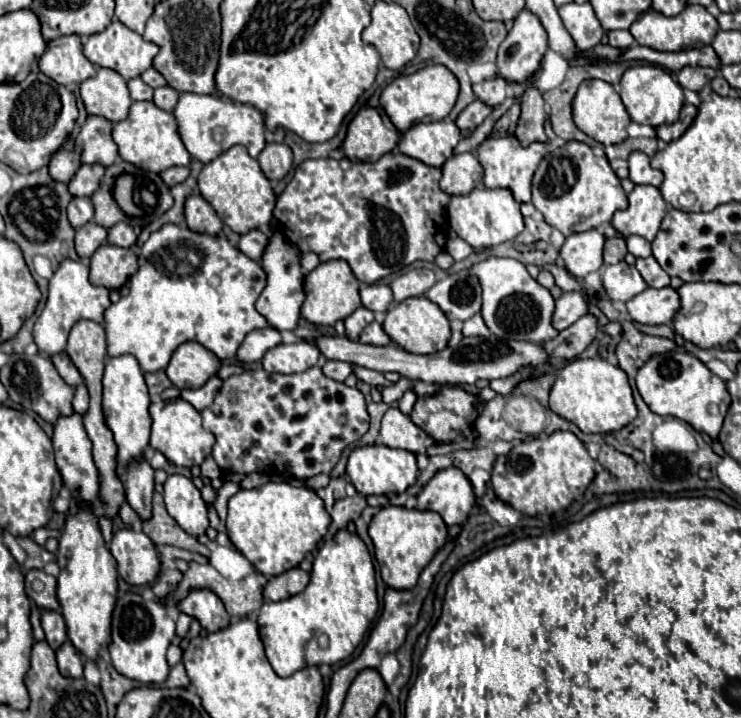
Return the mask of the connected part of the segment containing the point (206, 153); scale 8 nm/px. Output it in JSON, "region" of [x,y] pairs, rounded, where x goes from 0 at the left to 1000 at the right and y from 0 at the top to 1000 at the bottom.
{"region":[[[243,130],[243,141],[232,157],[243,174],[243,188],[251,208],[270,227],[283,227],[302,210],[308,210],[313,202],[329,202],[337,219],[348,219],[359,202],[356,160],[340,146],[316,143],[310,138],[289,132]]]}

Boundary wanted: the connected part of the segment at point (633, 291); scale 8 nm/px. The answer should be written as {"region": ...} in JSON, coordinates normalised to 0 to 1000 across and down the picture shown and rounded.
{"region":[[[845,364],[815,369],[812,397],[826,419],[848,419],[874,400],[861,375],[856,369],[848,369]]]}

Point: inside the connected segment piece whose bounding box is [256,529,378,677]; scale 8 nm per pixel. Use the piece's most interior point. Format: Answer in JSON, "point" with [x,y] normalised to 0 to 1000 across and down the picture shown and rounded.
{"point":[435,870]}

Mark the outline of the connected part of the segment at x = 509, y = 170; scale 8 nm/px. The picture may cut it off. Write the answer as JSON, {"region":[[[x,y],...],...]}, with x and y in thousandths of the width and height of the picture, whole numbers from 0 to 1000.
{"region":[[[675,191],[675,194],[656,194],[645,205],[645,224],[653,235],[653,260],[656,263],[688,263],[694,277],[699,283],[713,283],[715,280],[715,252],[723,238],[723,230],[729,227],[731,216],[737,210],[737,202],[715,202],[707,208],[696,191]]]}

